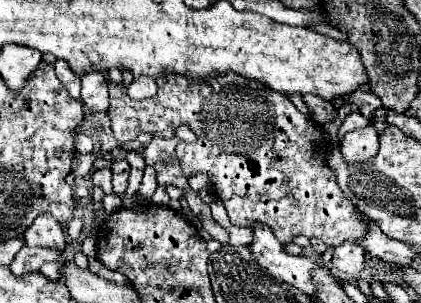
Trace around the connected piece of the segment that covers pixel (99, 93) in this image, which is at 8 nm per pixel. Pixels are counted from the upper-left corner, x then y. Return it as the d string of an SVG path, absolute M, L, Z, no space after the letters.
M91 72L81 78L83 88L81 88L81 102L93 112L107 112L109 108L109 86L107 78L103 74Z

